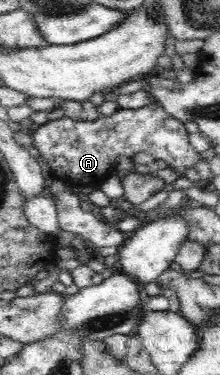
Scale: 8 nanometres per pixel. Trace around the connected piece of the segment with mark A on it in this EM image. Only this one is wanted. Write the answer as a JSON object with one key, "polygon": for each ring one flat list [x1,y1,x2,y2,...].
{"polygon":[[153,102,141,109,119,109,110,116,88,121,61,117,34,128,33,143,37,153,49,164,55,180,75,189,99,186,116,169,117,157,133,157,135,153,149,153,163,159,168,167,183,175,187,167,194,167,201,159,189,144,185,124,171,117,161,105]]}

